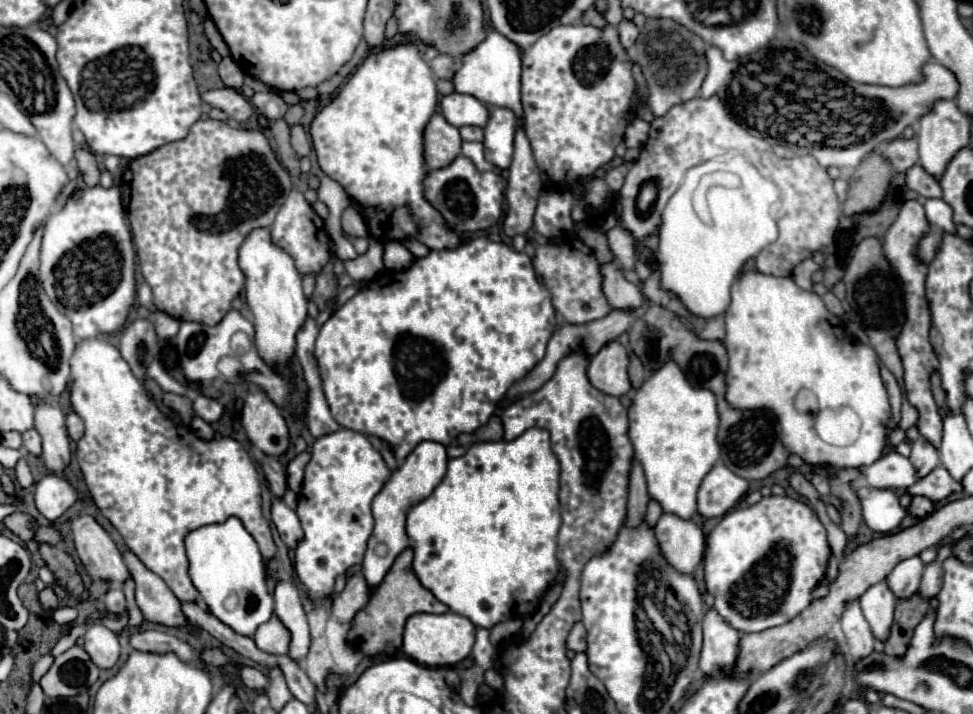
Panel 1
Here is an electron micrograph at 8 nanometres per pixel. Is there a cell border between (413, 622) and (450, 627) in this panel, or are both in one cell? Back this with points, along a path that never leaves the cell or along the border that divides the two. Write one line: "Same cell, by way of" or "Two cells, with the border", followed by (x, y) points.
Same cell, by way of (423, 627)

